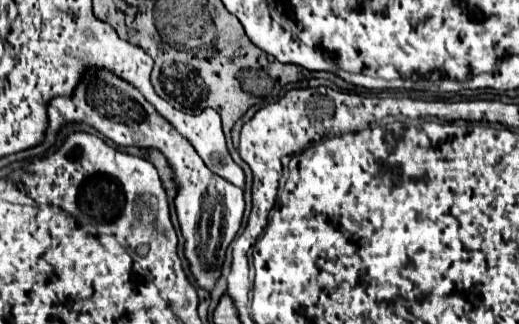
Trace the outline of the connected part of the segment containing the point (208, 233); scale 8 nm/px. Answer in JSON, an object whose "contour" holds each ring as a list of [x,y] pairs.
{"contour":[[[94,73],[82,81],[70,99],[56,97],[48,103],[48,129],[45,140],[34,148],[34,153],[44,155],[56,145],[60,129],[68,123],[84,123],[94,127],[104,137],[112,139],[116,145],[136,145],[136,147],[152,147],[158,149],[170,169],[176,183],[176,215],[186,239],[184,255],[190,263],[190,271],[198,283],[198,287],[208,293],[214,289],[218,279],[222,277],[222,265],[226,259],[226,249],[234,241],[244,213],[244,191],[230,181],[224,181],[216,173],[212,173],[198,153],[194,153],[192,145],[162,119],[156,109],[126,81],[112,73]]]}

